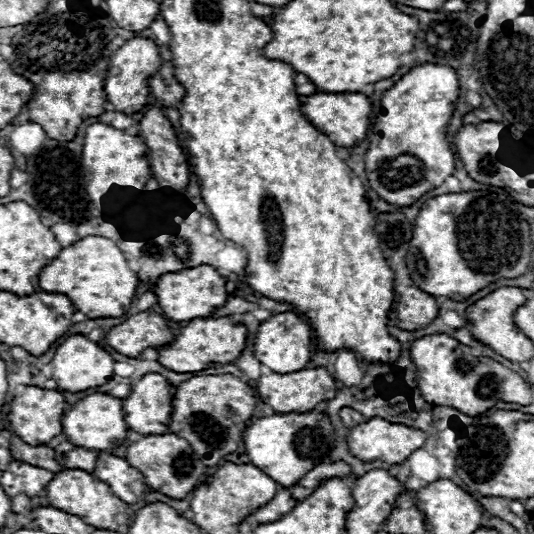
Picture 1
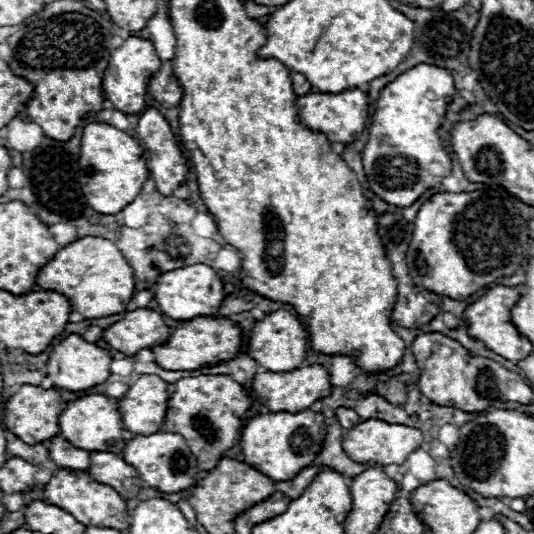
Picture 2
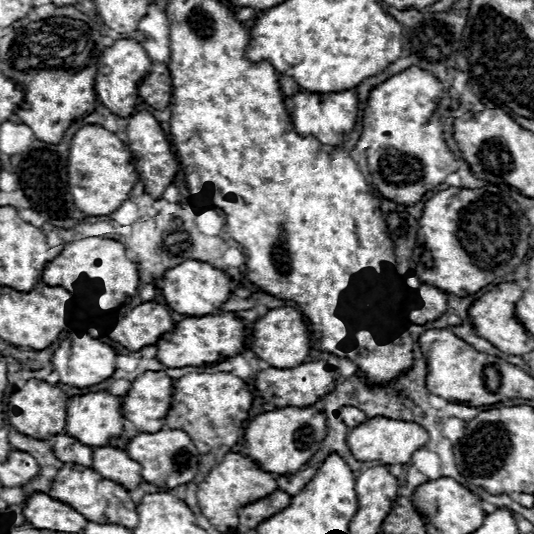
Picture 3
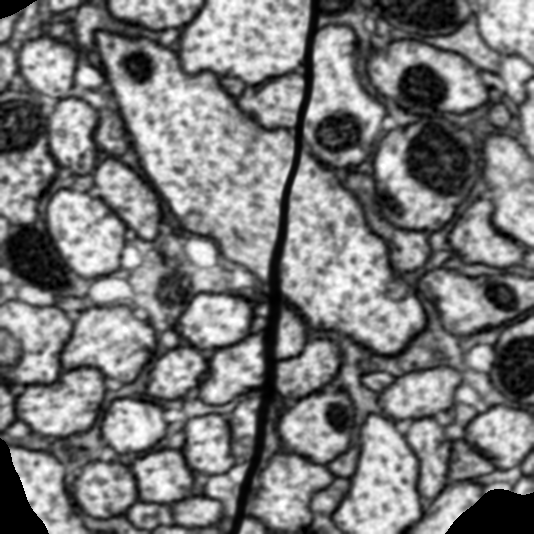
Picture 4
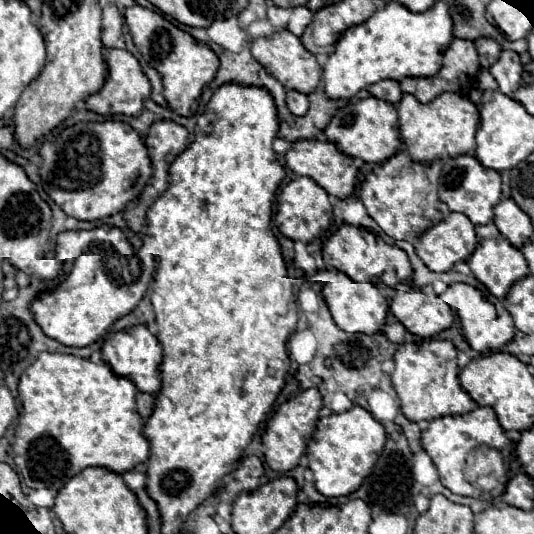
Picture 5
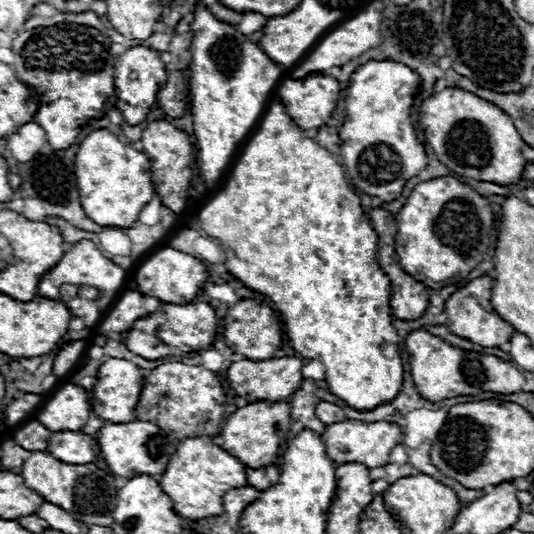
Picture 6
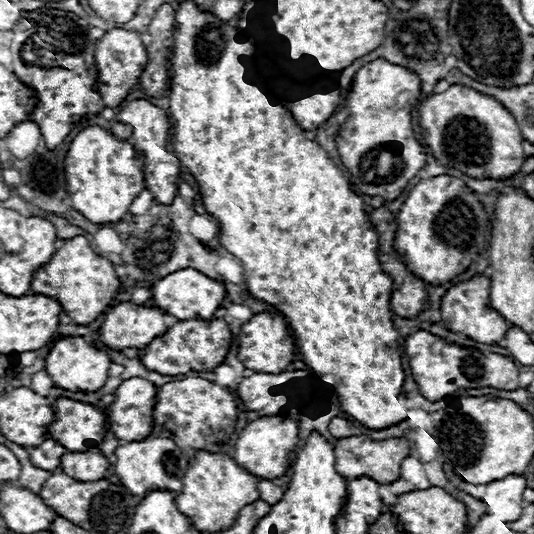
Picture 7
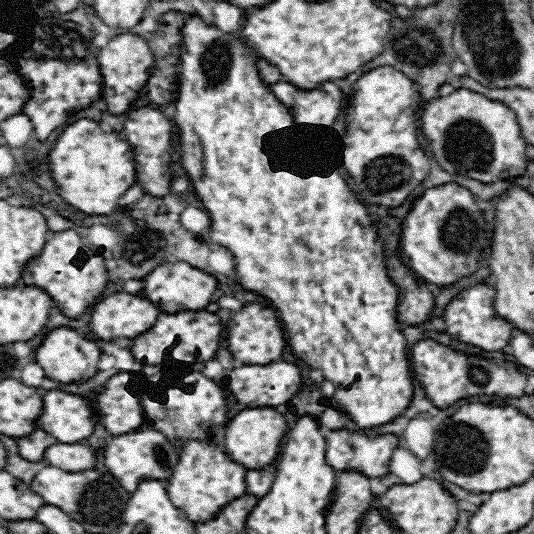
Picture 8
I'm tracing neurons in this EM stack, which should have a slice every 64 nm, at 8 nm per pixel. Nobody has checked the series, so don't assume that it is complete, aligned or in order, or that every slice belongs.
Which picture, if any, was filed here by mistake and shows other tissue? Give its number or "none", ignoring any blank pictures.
none

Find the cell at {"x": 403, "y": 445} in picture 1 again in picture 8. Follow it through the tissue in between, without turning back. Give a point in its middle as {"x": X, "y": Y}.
{"x": 347, "y": 451}

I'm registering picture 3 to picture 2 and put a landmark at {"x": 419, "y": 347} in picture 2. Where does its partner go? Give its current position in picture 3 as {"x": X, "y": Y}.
{"x": 426, "y": 344}

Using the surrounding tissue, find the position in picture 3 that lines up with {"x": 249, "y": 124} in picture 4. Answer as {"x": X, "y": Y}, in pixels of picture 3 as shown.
{"x": 285, "y": 125}

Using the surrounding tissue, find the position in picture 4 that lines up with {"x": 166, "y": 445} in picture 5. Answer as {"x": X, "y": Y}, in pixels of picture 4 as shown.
{"x": 180, "y": 83}

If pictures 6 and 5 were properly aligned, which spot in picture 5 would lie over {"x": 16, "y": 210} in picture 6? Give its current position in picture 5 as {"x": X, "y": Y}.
{"x": 439, "y": 484}

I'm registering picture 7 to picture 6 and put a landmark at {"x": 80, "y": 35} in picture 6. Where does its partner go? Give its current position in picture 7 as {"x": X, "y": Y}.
{"x": 63, "y": 19}

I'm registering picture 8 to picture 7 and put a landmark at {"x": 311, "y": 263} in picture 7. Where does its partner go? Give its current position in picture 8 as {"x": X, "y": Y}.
{"x": 318, "y": 271}

